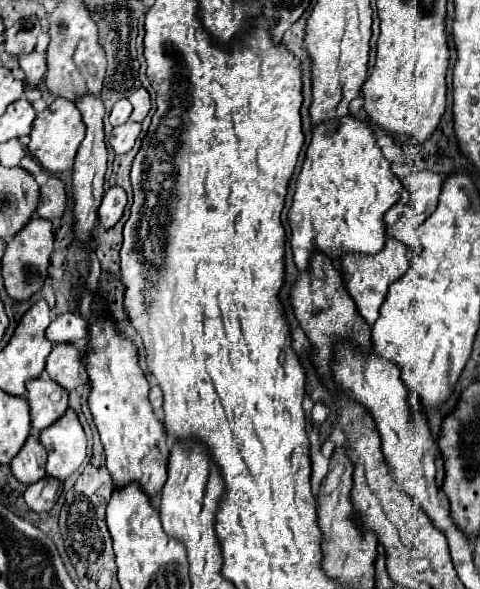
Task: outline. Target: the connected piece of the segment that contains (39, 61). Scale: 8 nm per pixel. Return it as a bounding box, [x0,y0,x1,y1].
[20,53,46,87]

